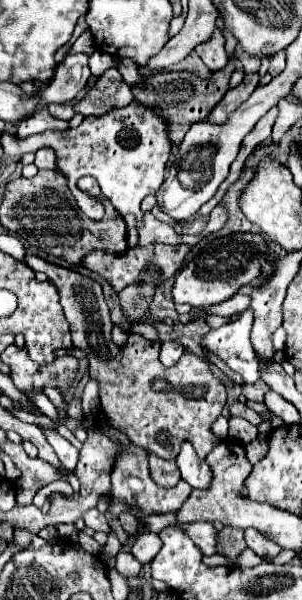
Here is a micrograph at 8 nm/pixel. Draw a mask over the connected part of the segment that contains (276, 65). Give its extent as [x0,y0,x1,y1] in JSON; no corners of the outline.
[268,52,286,78]

